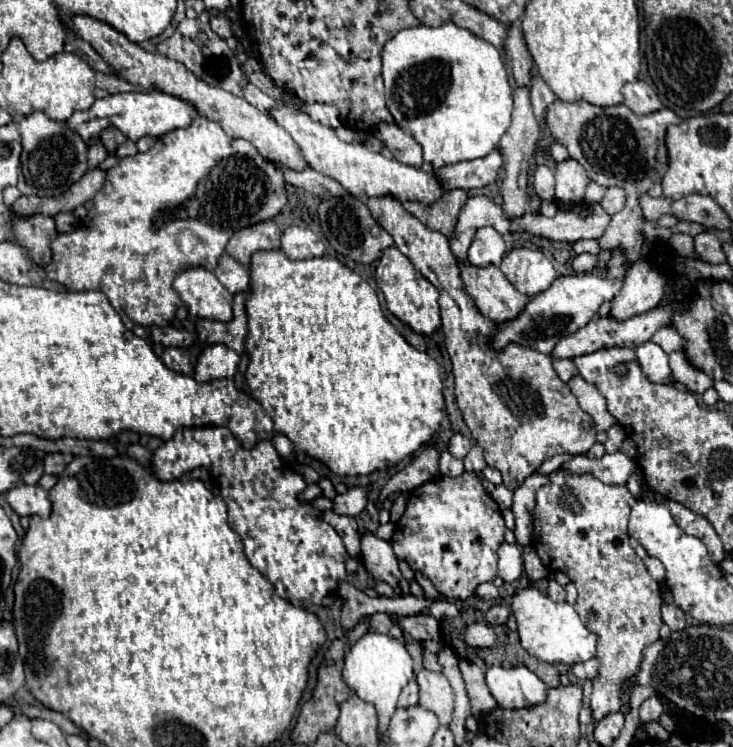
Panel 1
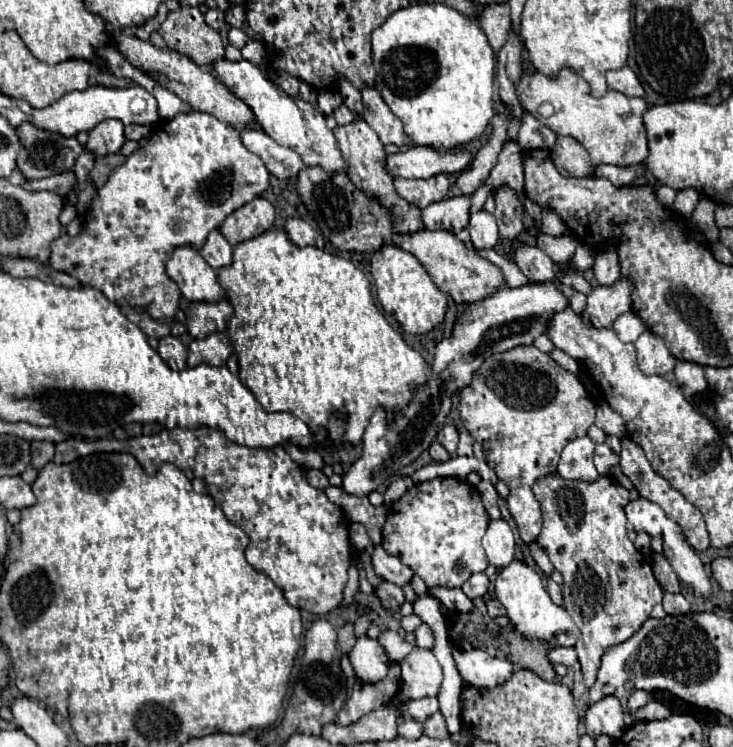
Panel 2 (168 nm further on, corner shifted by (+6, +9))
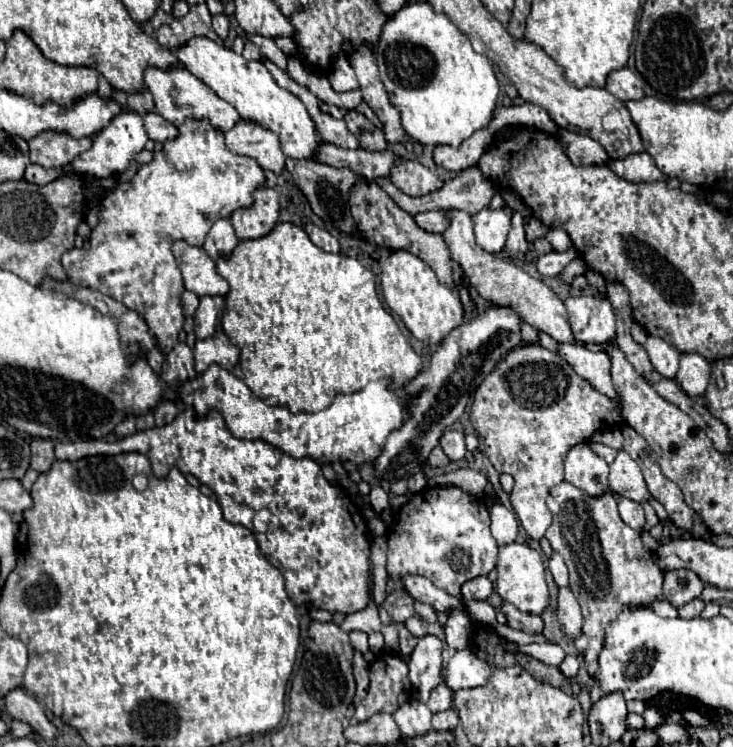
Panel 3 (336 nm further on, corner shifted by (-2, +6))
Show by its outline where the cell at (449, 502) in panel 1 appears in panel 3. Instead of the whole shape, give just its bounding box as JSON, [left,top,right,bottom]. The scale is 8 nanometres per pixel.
[388,485,498,597]

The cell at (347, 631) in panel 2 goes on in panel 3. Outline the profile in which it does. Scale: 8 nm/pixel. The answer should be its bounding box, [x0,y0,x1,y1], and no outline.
[354,651,368,705]

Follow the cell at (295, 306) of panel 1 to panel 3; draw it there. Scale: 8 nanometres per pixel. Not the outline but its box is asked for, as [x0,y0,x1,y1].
[216,223,422,413]

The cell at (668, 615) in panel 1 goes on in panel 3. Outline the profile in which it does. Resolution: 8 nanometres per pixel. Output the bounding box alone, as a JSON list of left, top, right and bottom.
[678,599,704,619]

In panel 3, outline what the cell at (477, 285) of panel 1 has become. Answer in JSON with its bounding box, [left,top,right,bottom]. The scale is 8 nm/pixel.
[350,183,470,289]

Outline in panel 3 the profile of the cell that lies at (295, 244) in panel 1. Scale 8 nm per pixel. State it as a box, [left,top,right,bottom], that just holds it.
[304,223,338,253]

